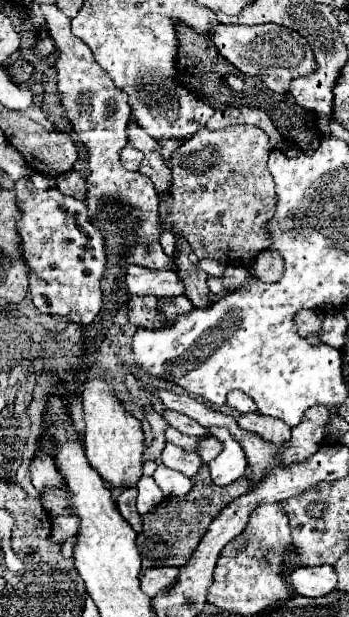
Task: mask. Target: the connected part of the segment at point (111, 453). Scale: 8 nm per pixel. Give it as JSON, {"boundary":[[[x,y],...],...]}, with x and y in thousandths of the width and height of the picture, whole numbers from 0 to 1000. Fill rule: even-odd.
{"boundary":[[[272,609],[266,619],[244,619],[238,668],[244,668],[244,736],[255,752],[284,765],[295,781],[324,791],[393,788],[410,771],[410,697],[404,684],[381,677],[335,648],[318,629],[312,609]]]}

